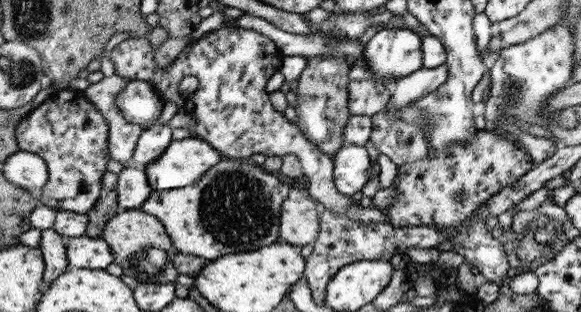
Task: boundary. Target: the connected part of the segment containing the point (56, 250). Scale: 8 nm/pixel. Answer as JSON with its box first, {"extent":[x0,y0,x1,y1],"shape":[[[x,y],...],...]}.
{"extent":[38,228,69,296],"shape":[[[54,228],[41,231],[38,248],[42,250],[43,260],[46,262],[46,275],[44,276],[40,296],[43,295],[43,291],[53,279],[56,279],[62,272],[69,269],[66,240],[59,233],[56,233]]]}

